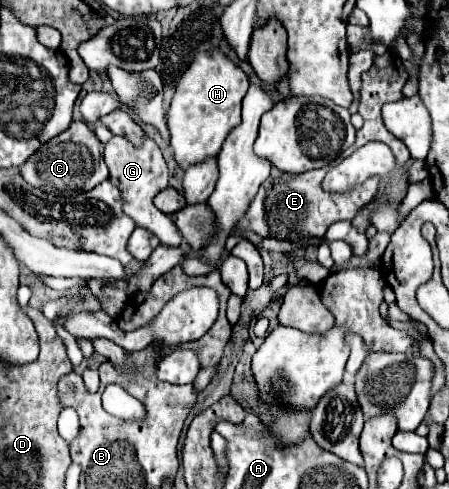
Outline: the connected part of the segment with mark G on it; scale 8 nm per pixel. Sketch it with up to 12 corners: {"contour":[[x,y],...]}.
{"contour":[[145,136],[105,144],[109,180],[123,210],[161,244],[181,234],[153,198],[167,188],[167,164]]}

